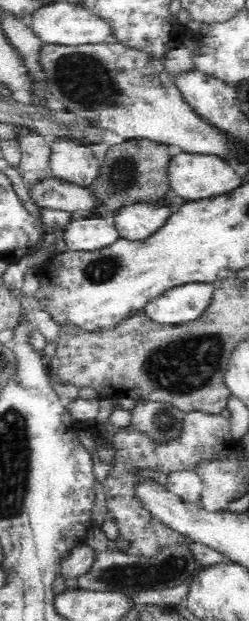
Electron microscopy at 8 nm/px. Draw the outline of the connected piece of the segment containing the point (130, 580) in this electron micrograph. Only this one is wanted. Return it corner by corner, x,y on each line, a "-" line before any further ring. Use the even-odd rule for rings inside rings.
91,526
86,533
86,542
90,542
95,550
101,551
96,558
95,564
87,574
77,578
77,588
88,591
116,590
123,593
138,593
146,590
165,590
179,586
181,582
193,578
196,572
201,568
200,561
196,557
192,548
193,543
197,543
194,538
181,536
181,542
167,544
159,548
151,556
139,556
129,554
128,552
106,552
107,538
102,526

